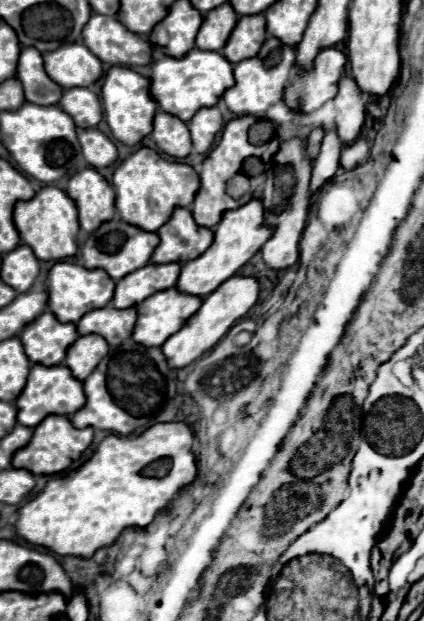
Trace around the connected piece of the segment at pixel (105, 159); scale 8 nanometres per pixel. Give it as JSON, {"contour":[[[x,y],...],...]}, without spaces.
{"contour":[[[78,129],[78,139],[82,145],[84,159],[96,167],[108,167],[118,159],[116,145],[100,129]]]}

